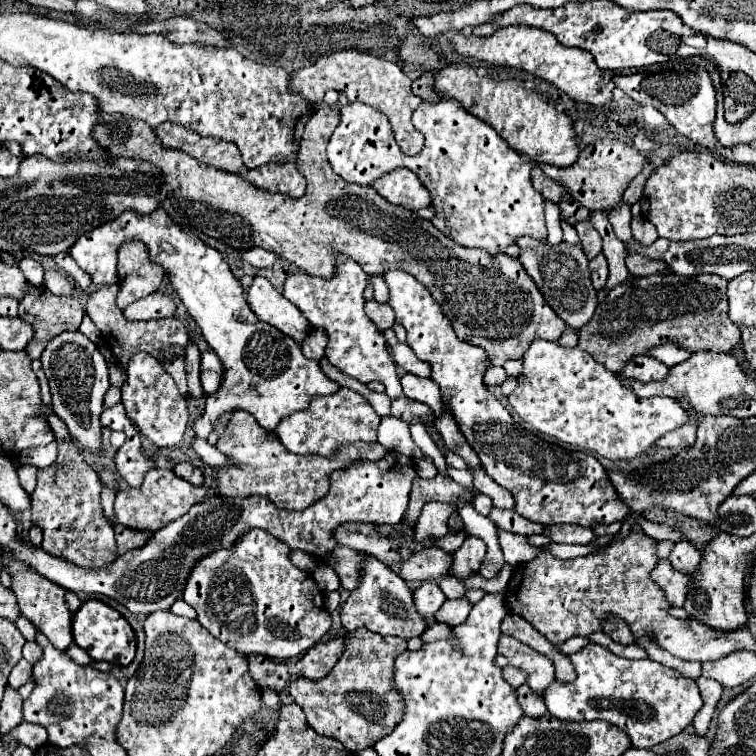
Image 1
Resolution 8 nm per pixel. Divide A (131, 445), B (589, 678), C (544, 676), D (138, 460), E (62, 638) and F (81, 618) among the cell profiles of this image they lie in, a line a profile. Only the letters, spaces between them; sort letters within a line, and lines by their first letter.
A D
B
C
E
F

